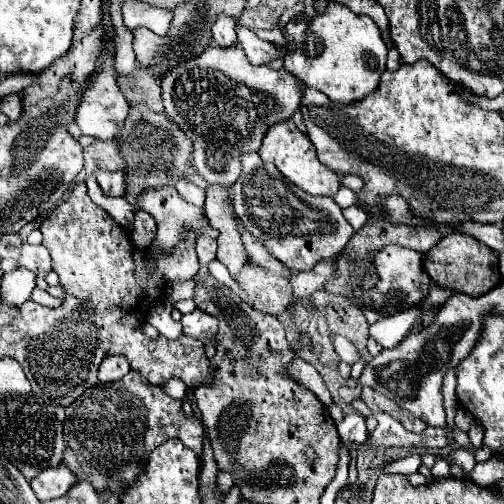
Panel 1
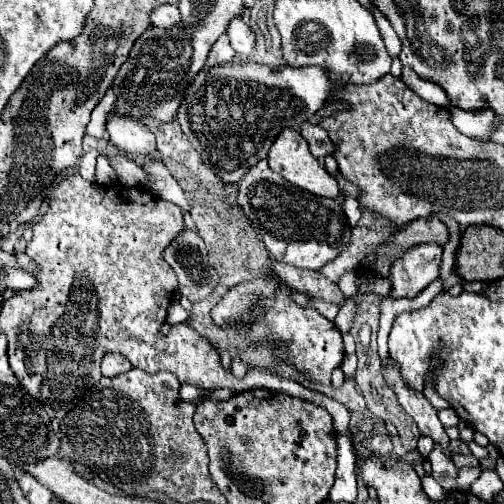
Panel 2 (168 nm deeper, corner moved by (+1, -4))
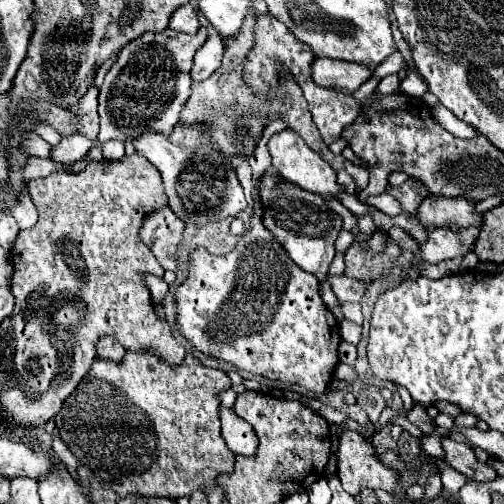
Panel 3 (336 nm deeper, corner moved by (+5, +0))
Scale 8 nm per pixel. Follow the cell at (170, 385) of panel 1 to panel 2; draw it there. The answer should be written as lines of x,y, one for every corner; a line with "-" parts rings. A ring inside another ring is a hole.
181,386
181,398
189,402
199,402
203,398
209,398
209,390
195,388
195,386

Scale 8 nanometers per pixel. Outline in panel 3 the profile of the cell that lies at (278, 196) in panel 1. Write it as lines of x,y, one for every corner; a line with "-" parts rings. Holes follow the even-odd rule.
275,174
259,178
259,202
263,206
263,226
285,248
289,258
305,272
325,280
335,256
335,240
341,230
341,216
335,214
321,194
311,194
291,182
277,180

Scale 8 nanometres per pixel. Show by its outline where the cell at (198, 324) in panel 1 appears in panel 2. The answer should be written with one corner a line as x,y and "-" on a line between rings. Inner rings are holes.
269,272
269,274
261,274
259,278
255,278
255,280
251,280
251,282
241,282
241,284
237,284
237,286
233,286
233,288
229,288
227,292
225,292
225,296
221,298
221,302
217,304
217,306
213,306
211,308
211,318
213,318
213,324
217,324
217,326
221,326
221,328
229,328
229,326
239,326
239,328
247,328
245,332
241,332
241,334
245,334
245,338
249,340
249,346
281,346
281,348
285,348
287,350
287,362
295,368
295,370
299,370
305,378
309,378
309,380
313,380
313,382
319,382
319,384
331,384
331,372
341,364
341,360
343,360
343,338
341,338
341,332
337,330
337,326
333,324
333,322
329,322
325,316
321,316
315,308
303,308
303,306
299,306
295,300
293,300
293,294
295,294
295,290
291,288
291,286
287,286
287,284
283,284
283,280
279,278
279,276
275,276
273,272

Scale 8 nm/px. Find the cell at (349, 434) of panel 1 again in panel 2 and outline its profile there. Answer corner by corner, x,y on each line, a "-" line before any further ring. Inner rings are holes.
351,432
337,436
337,472
335,484
329,492
331,502
355,502
357,476
355,476
355,450
351,444

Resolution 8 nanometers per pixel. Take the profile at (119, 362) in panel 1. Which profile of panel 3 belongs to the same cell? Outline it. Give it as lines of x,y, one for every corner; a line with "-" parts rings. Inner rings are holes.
103,338
103,340
99,340
99,344
97,344
97,356
103,358
103,360
119,362
119,360
123,360
125,350
123,350
123,346
119,346
117,342
113,342
111,338

